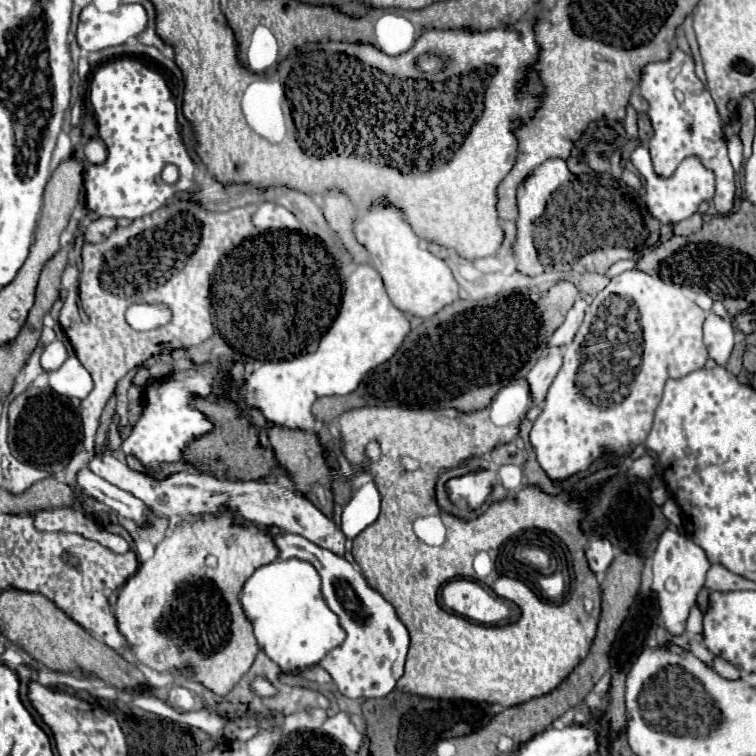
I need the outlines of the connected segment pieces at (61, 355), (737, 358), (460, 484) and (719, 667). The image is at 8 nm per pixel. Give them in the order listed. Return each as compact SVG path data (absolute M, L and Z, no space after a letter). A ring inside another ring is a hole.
M54 340L52 344L48 344L42 352L42 368L46 372L60 368L60 364L64 364L64 360L68 358L68 352L64 348L64 344L60 340Z
M736 346L734 352L732 352L732 356L730 356L730 360L728 360L728 364L726 364L726 368L728 368L730 372L740 374L740 370L742 370L742 354L744 354L744 350Z
M484 470L484 472L470 472L462 478L450 480L446 486L452 502L466 500L470 508L478 508L488 498L494 484L496 484L496 474L492 470Z
M714 658L714 670L716 670L722 678L726 678L726 680L738 680L738 678L740 678L740 670L738 670L736 666L728 664L728 662L722 660L722 658Z

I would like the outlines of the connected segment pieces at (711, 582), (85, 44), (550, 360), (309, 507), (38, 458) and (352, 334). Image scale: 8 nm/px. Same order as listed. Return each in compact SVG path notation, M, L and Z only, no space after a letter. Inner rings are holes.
M714 564L708 570L706 586L710 590L722 590L722 592L728 592L728 590L746 590L748 588L748 580L744 576L738 576L734 572L730 572L722 564Z
M88 4L80 14L80 26L76 30L78 46L86 52L104 50L108 46L120 46L126 44L128 38L140 36L146 30L146 26L148 26L148 14L142 4L124 4L116 14L104 14L94 4Z
M552 346L548 348L538 362L534 364L534 368L528 372L528 382L530 382L530 390L532 390L532 398L534 404L540 404L546 398L546 392L552 384L552 380L556 378L556 372L560 370L562 364L562 354L564 350L560 346Z
M102 452L92 456L92 460L88 462L90 470L94 474L98 474L100 478L108 480L110 484L132 492L136 498L140 498L144 504L148 504L152 510L156 510L162 516L168 518L184 518L188 516L196 516L196 514L214 514L220 508L228 506L236 512L240 512L240 516L244 516L246 520L254 522L254 524L276 524L286 532L294 532L300 534L304 538L308 538L310 542L314 542L320 548L330 550L332 554L344 556L346 554L346 536L342 534L342 530L330 520L326 518L308 498L280 486L278 482L228 482L228 480L220 480L214 478L206 472L194 470L194 472L178 472L172 474L164 480L156 480L150 474L144 472L134 472L130 470L124 462L116 460L112 454Z
M30 386L10 402L8 416L8 442L12 448L12 456L20 462L46 470L48 474L56 474L72 460L76 452L82 450L82 424L78 416L78 400L68 400L64 396L56 396L50 390Z
M360 264L344 284L338 318L322 336L318 350L294 360L264 362L244 384L242 396L246 404L260 406L264 416L274 424L304 430L314 428L316 418L312 414L312 404L316 398L354 392L364 374L392 358L410 332L408 314L390 302L376 268Z

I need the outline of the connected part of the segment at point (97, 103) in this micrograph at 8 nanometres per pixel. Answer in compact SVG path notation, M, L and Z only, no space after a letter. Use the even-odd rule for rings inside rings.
M114 58L102 66L98 66L92 74L90 82L90 104L94 112L94 120L98 126L98 136L108 148L108 158L104 164L88 164L84 174L84 188L86 188L86 206L88 210L96 212L98 216L112 216L112 218L140 218L152 214L160 206L164 206L170 198L178 192L192 190L196 162L188 154L188 148L182 140L182 126L178 124L178 108L176 98L166 82L166 78L146 62L138 58ZM166 164L176 164L180 170L178 184L170 186L162 182L162 168Z

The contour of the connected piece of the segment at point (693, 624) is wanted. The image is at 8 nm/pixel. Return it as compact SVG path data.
M694 606L688 616L688 632L702 634L702 612L698 610L698 606Z

